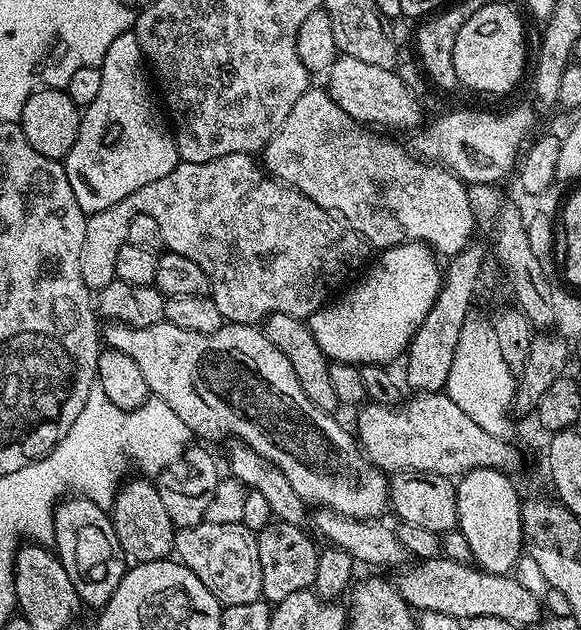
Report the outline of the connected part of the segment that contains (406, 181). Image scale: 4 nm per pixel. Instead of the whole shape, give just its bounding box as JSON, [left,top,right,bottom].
[263,87,475,259]

